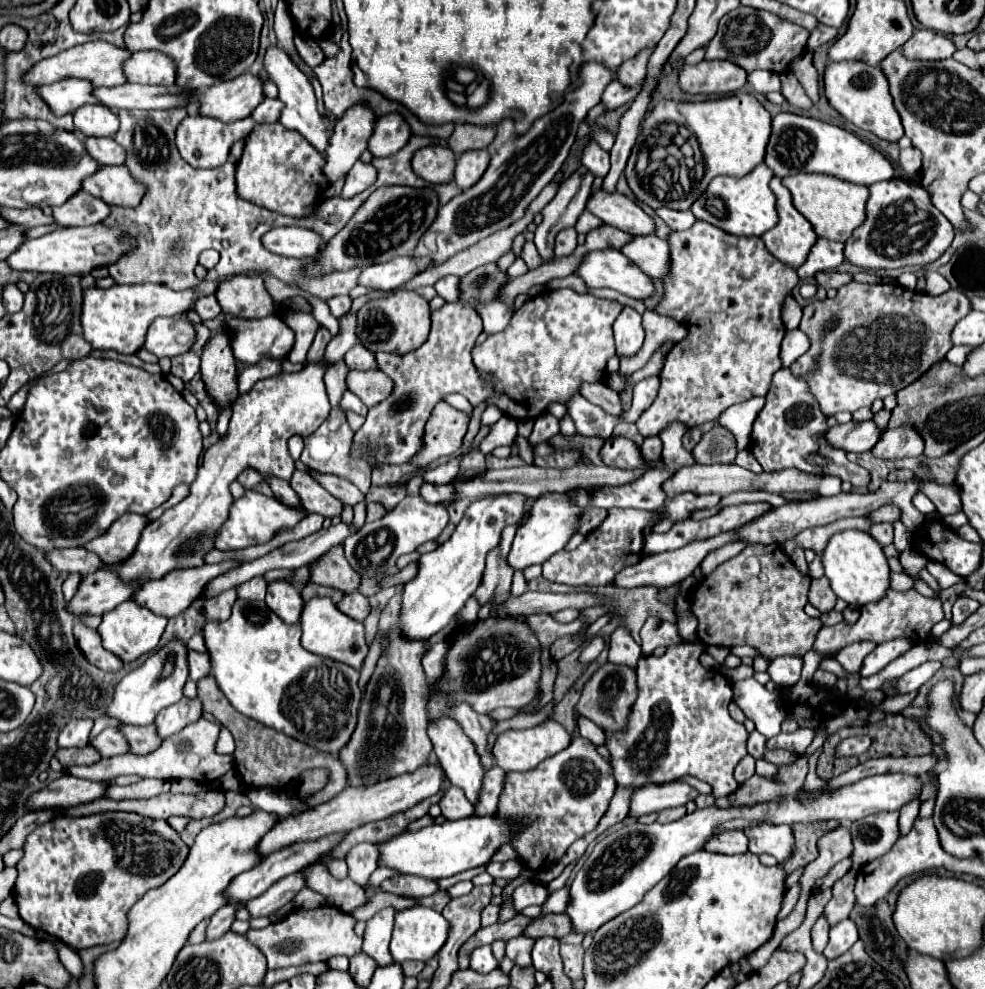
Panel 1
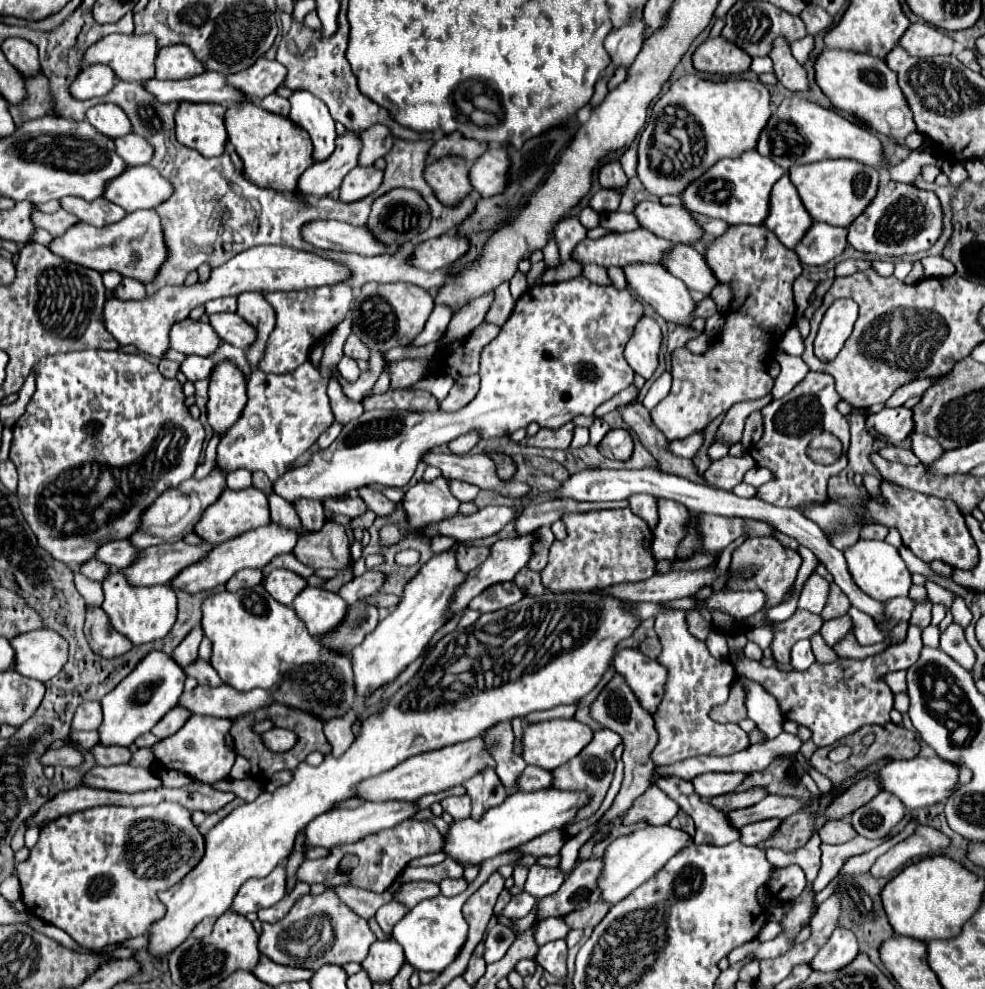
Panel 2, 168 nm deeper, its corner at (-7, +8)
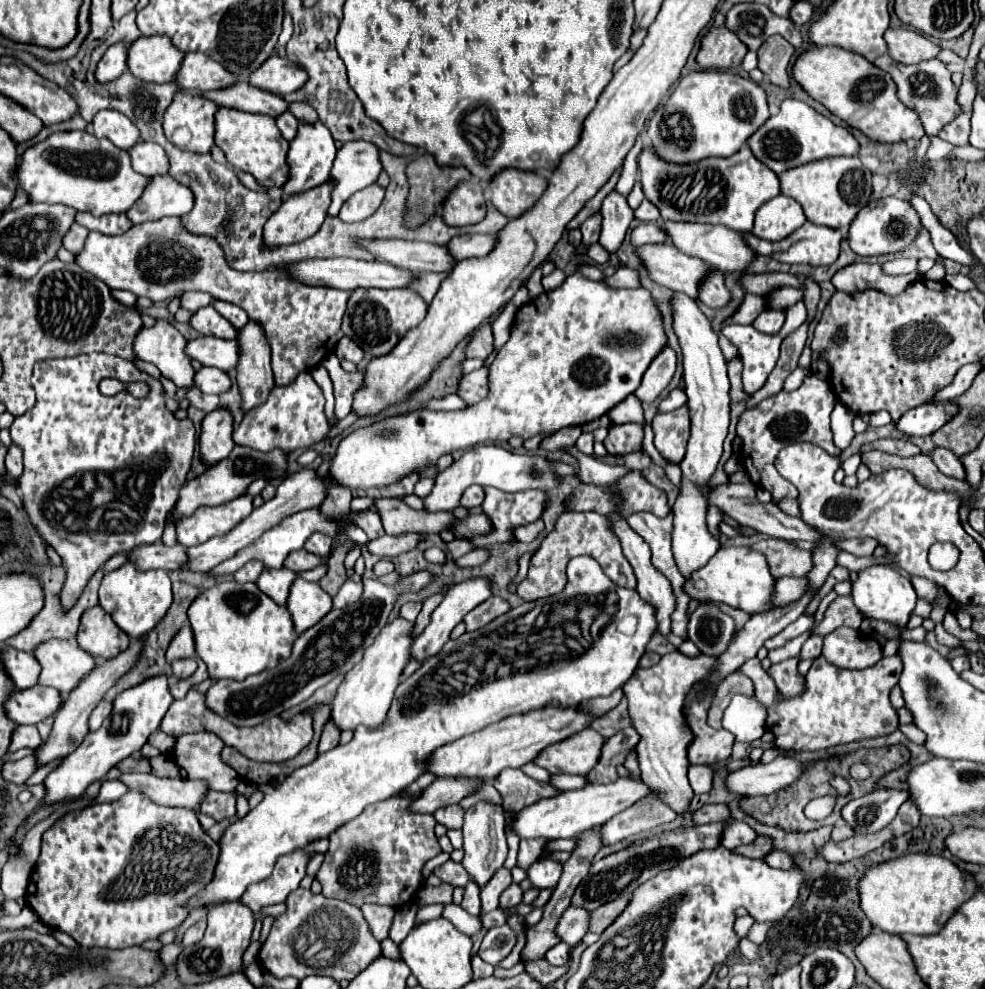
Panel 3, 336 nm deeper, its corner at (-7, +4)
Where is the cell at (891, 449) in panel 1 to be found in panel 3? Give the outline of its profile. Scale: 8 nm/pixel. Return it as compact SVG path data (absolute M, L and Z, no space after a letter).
M935 447L929 455L931 455L933 463L939 467L941 473L945 473L949 477L955 477L955 479L965 479L965 469L963 469L959 457L953 455L949 449Z

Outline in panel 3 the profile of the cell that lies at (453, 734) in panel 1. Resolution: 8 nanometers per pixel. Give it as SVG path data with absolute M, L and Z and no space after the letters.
M477 801L465 813L465 829L463 829L465 857L461 863L479 887L483 887L485 881L489 881L493 873L503 867L503 861L507 857L507 839L505 839L505 821L503 819L505 819L503 805L495 805L489 801Z

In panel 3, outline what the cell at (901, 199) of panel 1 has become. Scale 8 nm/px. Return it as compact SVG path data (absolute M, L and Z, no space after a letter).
M883 197L877 201L871 201L867 207L863 207L859 211L859 215L853 219L849 233L847 233L847 241L849 247L857 253L857 255L889 255L889 253L899 253L903 249L907 249L919 235L921 231L921 219L919 213L913 209L913 205L909 201L897 199L897 197Z

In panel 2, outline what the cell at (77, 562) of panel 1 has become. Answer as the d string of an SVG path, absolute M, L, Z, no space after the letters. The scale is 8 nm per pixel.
M129 539L125 541L109 541L103 543L95 555L95 559L107 563L111 569L127 569L127 565L135 563L139 551L129 543Z

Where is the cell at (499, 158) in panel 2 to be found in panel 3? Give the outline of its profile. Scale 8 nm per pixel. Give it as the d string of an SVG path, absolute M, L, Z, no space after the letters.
M501 169L489 183L485 183L489 201L509 219L519 217L535 205L545 187L545 177L519 169Z

